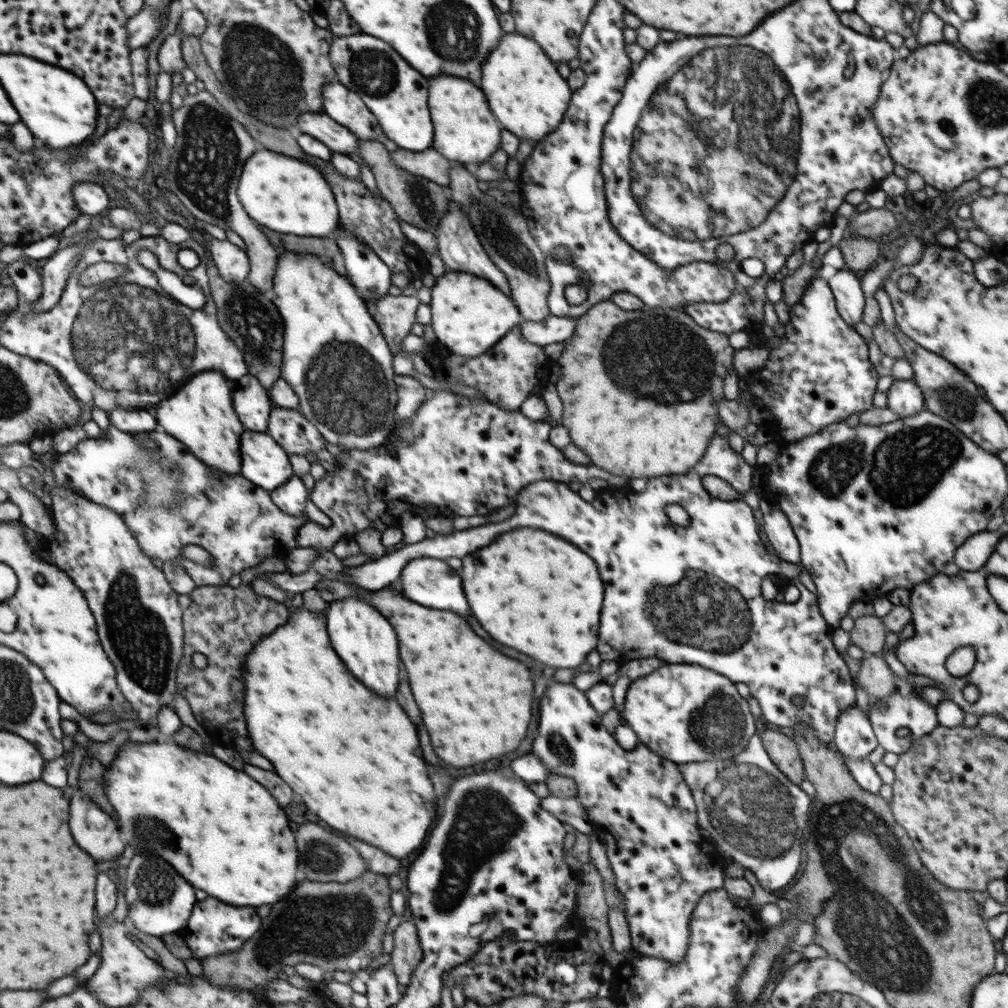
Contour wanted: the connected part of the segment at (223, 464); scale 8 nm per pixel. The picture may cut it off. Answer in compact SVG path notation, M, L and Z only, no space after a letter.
M200 372L174 396L162 400L156 412L162 431L186 444L198 460L216 470L240 474L240 434L244 428L232 408L230 386L232 384L218 372Z

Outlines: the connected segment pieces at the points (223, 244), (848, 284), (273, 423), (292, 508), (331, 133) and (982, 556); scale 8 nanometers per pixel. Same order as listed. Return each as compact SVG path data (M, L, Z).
M209 237L209 254L220 276L226 282L238 285L247 280L251 266L246 250L236 246L227 238L218 240L215 237Z
M844 268L827 281L835 296L838 314L855 328L855 324L861 321L865 307L861 277L858 277L856 272Z
M278 408L272 410L268 422L267 434L272 436L288 454L317 453L326 448L327 441L316 430L312 422L298 410Z
M290 477L278 489L269 491L271 501L290 516L300 516L304 513L306 500L309 498L308 490L300 477Z
M326 113L298 115L293 132L311 134L334 152L345 155L350 154L350 152L359 154L357 135L332 120Z
M988 530L974 534L956 549L954 564L965 571L977 571L986 564L988 557L994 552L996 543L1000 540L1001 530Z

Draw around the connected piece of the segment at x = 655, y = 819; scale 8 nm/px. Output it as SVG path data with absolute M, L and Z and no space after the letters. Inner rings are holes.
M573 683L550 686L540 702L538 736L532 752L541 758L550 774L576 781L577 797L587 819L606 847L615 880L615 888L624 896L624 912L630 927L632 949L664 962L684 960L690 946L690 916L702 896L724 886L727 863L714 850L715 845L700 835L697 806L682 771L675 762L658 756L646 745L624 751L613 734L602 724L601 715Z

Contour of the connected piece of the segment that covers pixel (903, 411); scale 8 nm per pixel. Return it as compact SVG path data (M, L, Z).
M895 379L887 391L887 408L898 417L915 416L925 409L921 388L913 380Z

